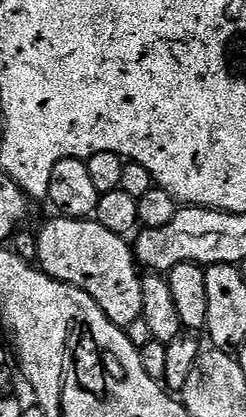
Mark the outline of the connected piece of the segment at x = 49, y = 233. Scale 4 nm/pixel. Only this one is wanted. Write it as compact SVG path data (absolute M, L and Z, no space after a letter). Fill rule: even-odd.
M52 217L56 218L50 219L36 234L36 258L39 269L54 280L65 282L89 294L114 325L127 328L130 324L134 324L134 320L141 318L142 312L142 284L140 283L142 274L138 269L133 247L129 243L127 246L124 243L127 241L121 235L110 232L110 228L102 228L102 224L95 220Z

